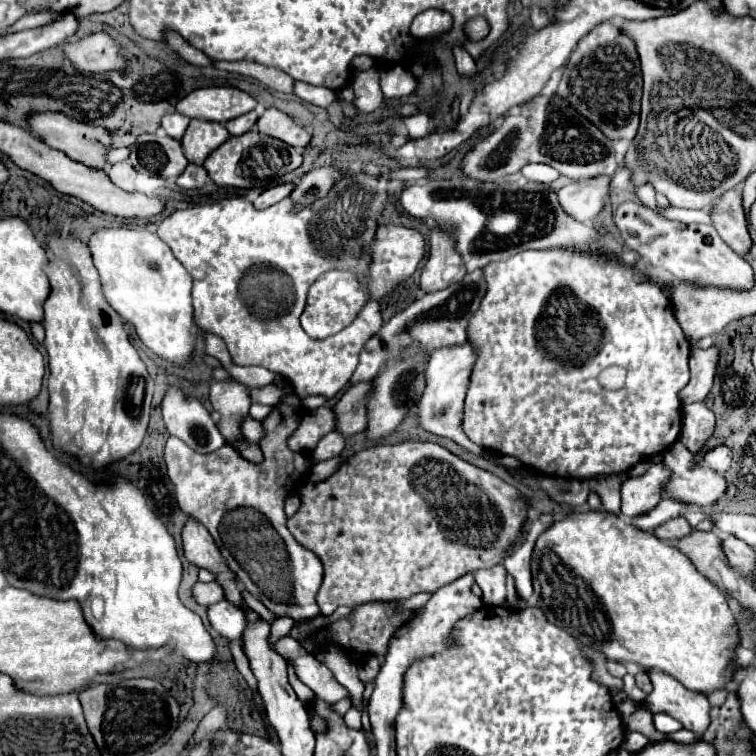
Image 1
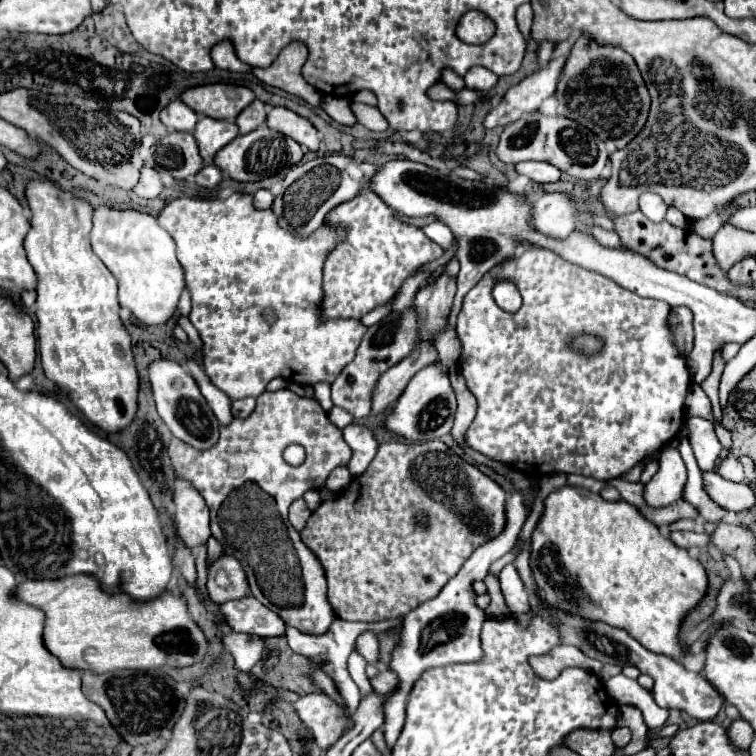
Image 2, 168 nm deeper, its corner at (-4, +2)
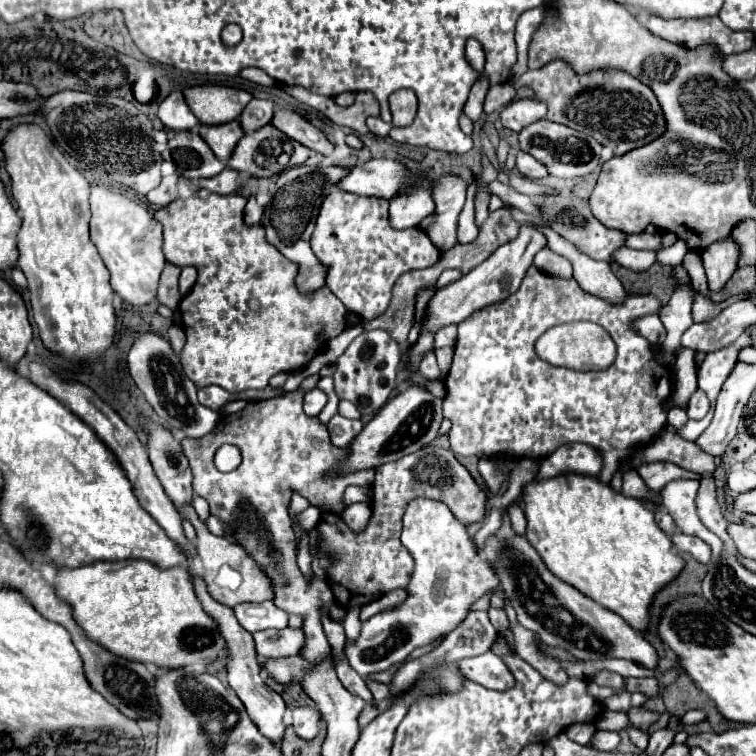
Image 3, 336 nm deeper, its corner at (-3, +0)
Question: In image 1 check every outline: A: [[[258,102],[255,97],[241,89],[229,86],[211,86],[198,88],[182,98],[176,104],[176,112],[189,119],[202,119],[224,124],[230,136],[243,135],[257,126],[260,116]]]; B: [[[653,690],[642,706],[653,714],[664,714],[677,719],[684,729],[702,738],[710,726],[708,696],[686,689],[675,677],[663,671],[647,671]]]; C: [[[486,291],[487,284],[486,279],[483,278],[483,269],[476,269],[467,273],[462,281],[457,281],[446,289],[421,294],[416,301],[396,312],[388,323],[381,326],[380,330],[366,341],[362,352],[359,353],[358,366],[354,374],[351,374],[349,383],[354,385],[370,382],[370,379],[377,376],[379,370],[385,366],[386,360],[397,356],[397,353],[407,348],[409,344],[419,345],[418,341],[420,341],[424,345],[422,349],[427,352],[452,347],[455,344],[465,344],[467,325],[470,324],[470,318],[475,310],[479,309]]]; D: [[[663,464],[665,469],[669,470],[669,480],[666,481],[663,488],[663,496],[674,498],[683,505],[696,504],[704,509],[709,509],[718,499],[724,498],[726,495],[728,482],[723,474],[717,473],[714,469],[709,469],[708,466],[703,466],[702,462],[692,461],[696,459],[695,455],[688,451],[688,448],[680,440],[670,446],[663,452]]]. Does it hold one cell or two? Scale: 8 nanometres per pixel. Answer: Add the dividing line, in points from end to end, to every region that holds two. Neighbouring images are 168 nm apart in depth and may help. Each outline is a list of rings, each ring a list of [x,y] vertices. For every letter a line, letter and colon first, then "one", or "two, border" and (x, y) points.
A: two, border (257, 109), (249, 110), (223, 123)
B: one
C: one
D: one

